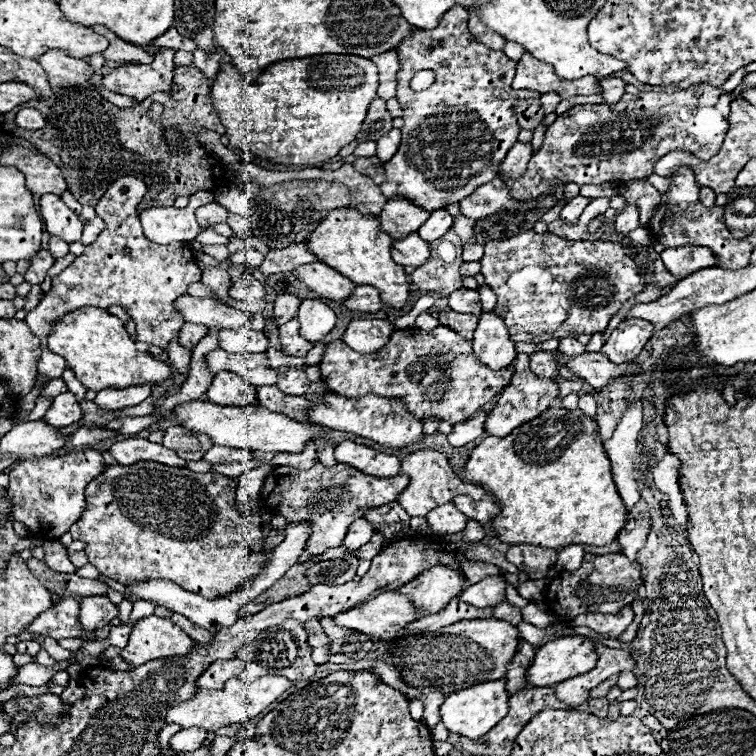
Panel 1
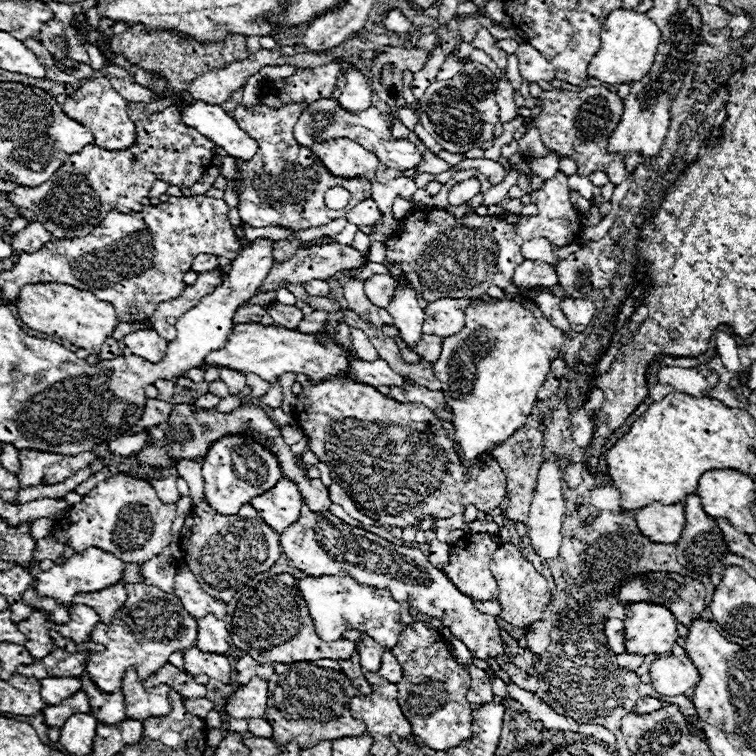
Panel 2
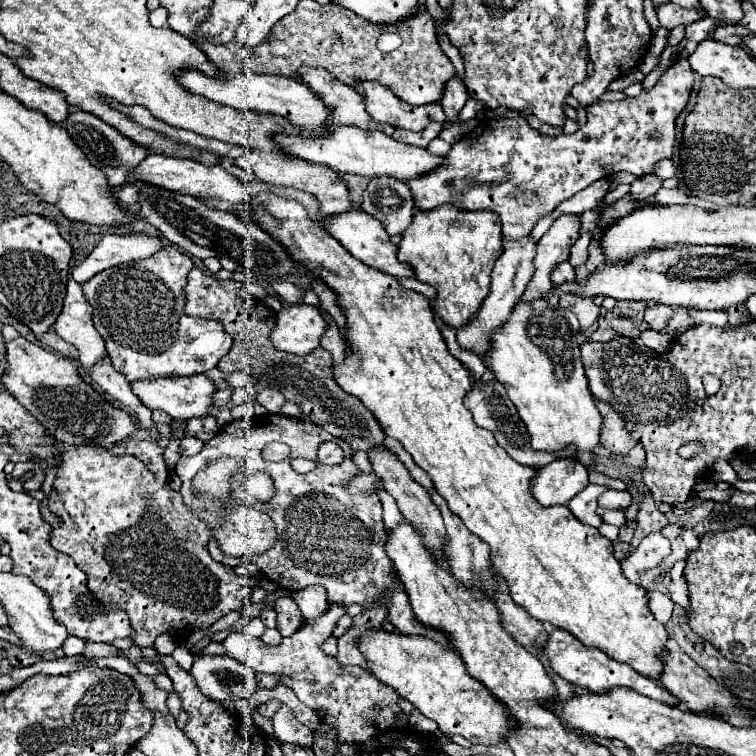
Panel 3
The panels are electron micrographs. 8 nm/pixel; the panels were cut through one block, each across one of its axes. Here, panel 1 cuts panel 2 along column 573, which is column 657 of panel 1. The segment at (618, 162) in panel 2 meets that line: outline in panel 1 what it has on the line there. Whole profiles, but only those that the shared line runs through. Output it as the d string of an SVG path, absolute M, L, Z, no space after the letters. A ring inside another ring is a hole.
M692 84L688 90L678 90L672 94L666 92L640 92L640 96L624 94L624 98L618 104L582 104L574 106L566 116L558 116L552 126L548 126L544 142L536 154L532 154L524 174L516 180L502 176L506 188L510 190L512 198L516 200L532 200L542 194L552 194L554 184L558 182L576 182L582 184L604 184L604 182L618 182L626 184L630 180L646 180L654 172L654 164L660 156L672 152L672 150L688 150L694 156L708 160L720 152L720 146L724 142L724 134L728 130L716 130L724 128L728 122L728 106L732 98L728 92L710 86L710 84ZM696 122L708 122L706 132L716 134L698 134L696 136Z

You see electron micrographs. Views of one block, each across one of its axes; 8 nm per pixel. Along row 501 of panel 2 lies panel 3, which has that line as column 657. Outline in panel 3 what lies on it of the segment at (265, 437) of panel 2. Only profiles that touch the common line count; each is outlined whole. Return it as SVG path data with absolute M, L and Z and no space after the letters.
M656 304L656 306L652 306L652 308L648 308L648 310L644 312L646 324L648 324L650 328L658 330L658 332L660 332L662 328L666 328L666 324L670 322L672 316L674 316L674 308L664 306L664 304Z

